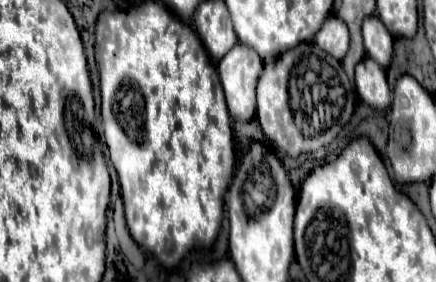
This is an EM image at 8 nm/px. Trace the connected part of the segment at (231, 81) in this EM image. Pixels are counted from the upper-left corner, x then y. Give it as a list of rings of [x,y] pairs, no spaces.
[[[236,44],[220,62],[218,76],[220,82],[224,78],[224,94],[228,112],[234,120],[252,120],[256,114],[256,84],[262,74],[262,60],[252,52],[252,48],[244,48],[244,44]]]

